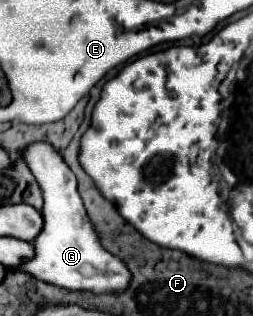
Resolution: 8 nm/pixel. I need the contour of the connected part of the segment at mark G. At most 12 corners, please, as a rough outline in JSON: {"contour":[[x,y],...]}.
{"contour":[[51,143],[23,159],[43,191],[35,257],[17,267],[69,291],[121,295],[131,271],[101,245]]}

